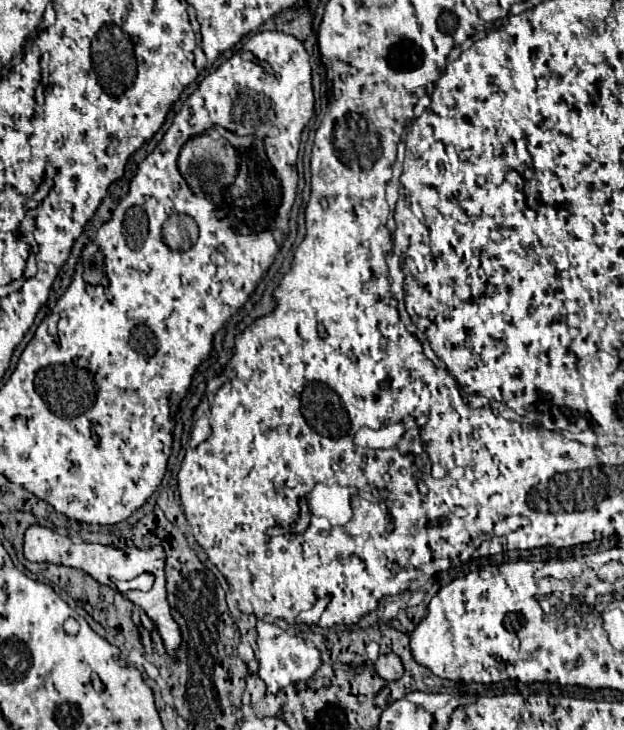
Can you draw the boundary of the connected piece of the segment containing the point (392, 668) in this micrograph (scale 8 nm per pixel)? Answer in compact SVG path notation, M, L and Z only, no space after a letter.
M395 653L379 655L379 659L375 661L375 671L385 681L397 681L403 675L403 665L401 665L401 659Z

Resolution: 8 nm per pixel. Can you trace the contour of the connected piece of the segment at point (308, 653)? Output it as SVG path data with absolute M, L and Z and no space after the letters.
M259 621L257 625L259 631L259 677L267 683L267 685L291 685L295 681L301 679L311 679L311 675L319 669L321 661L319 661L319 651L305 643L301 637L291 635L283 629L279 629L277 625L271 623L263 623Z

